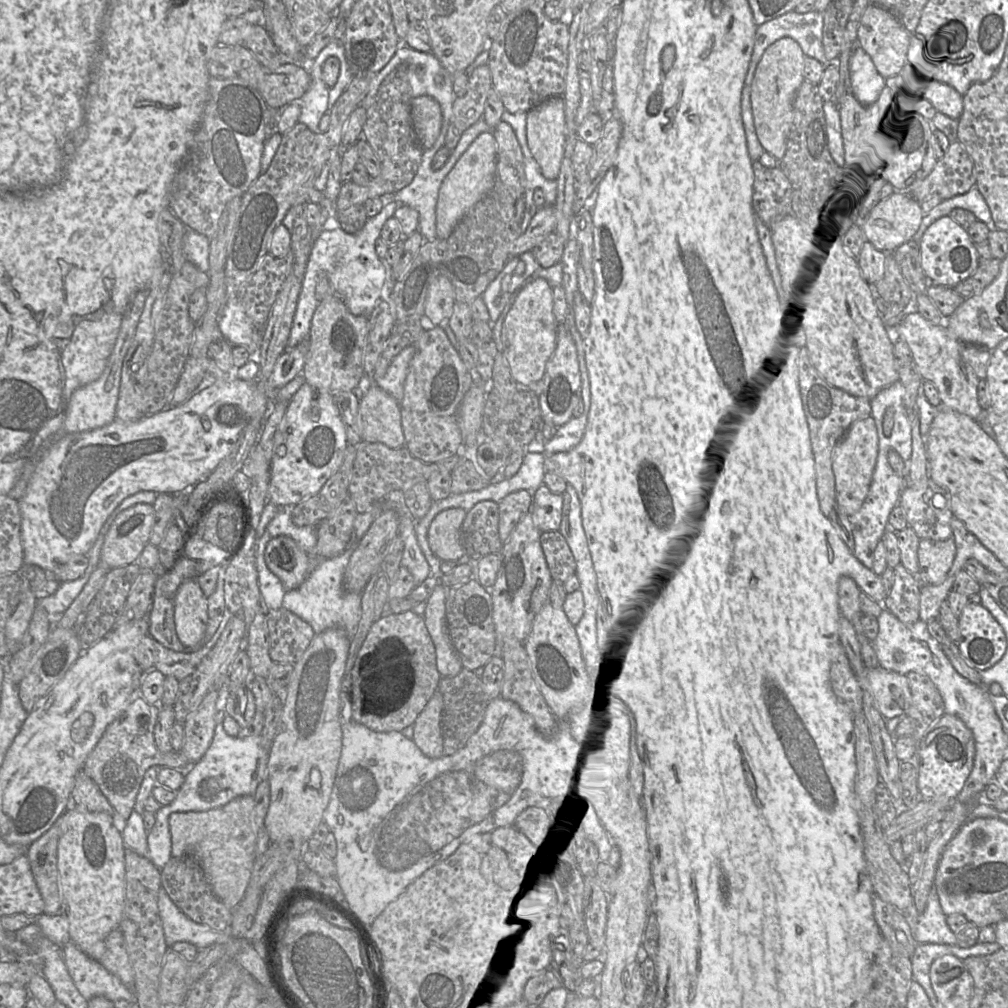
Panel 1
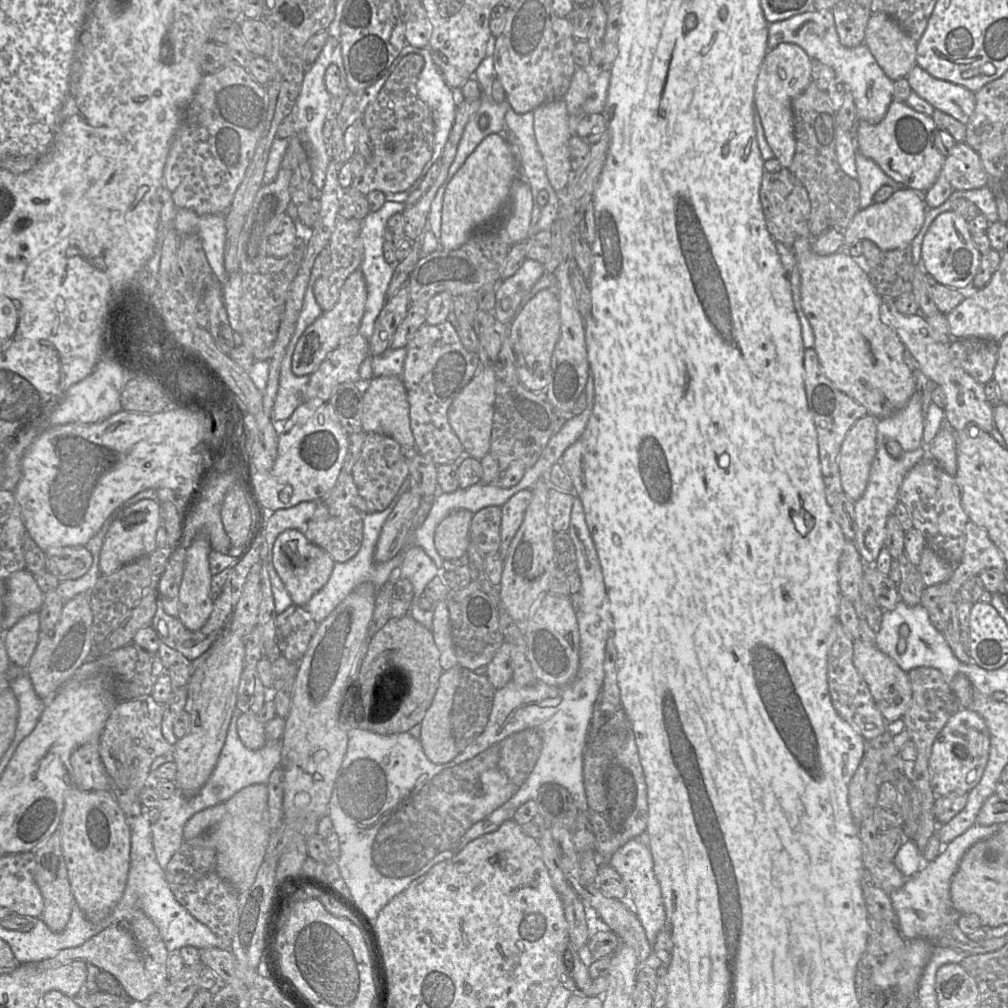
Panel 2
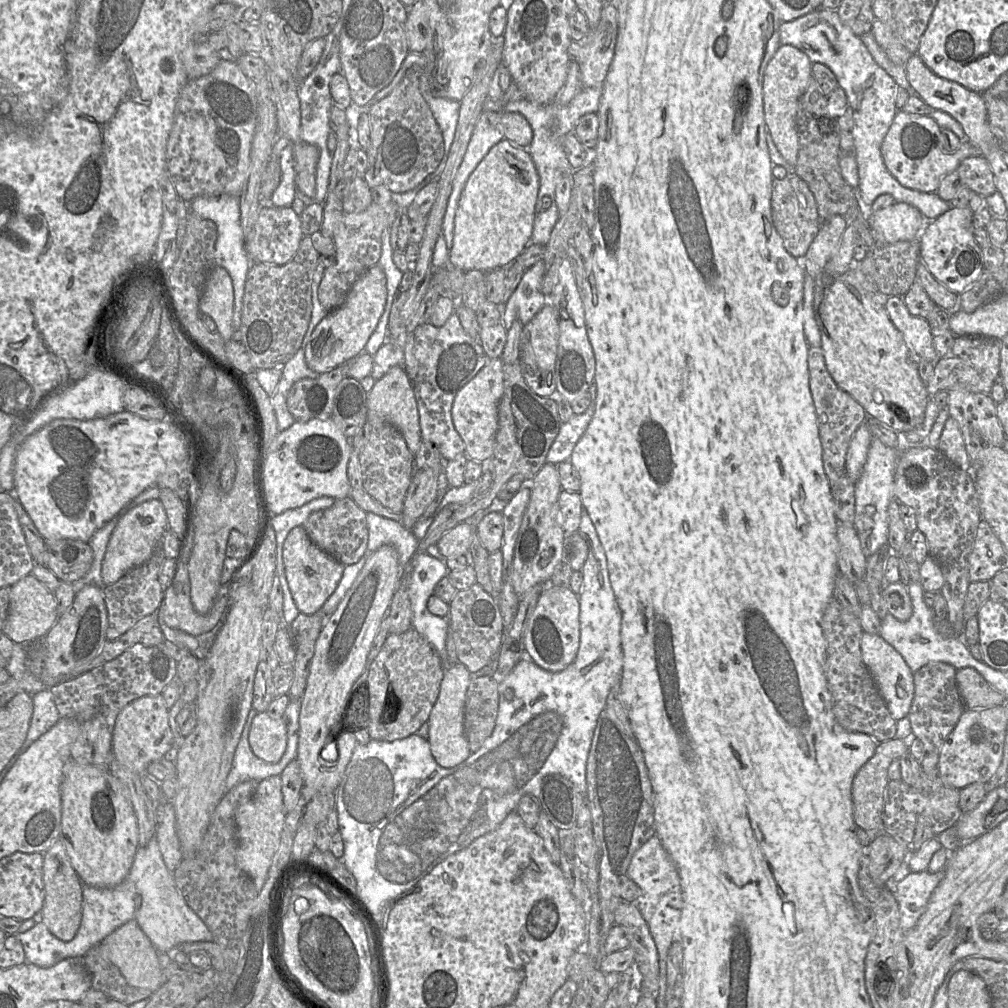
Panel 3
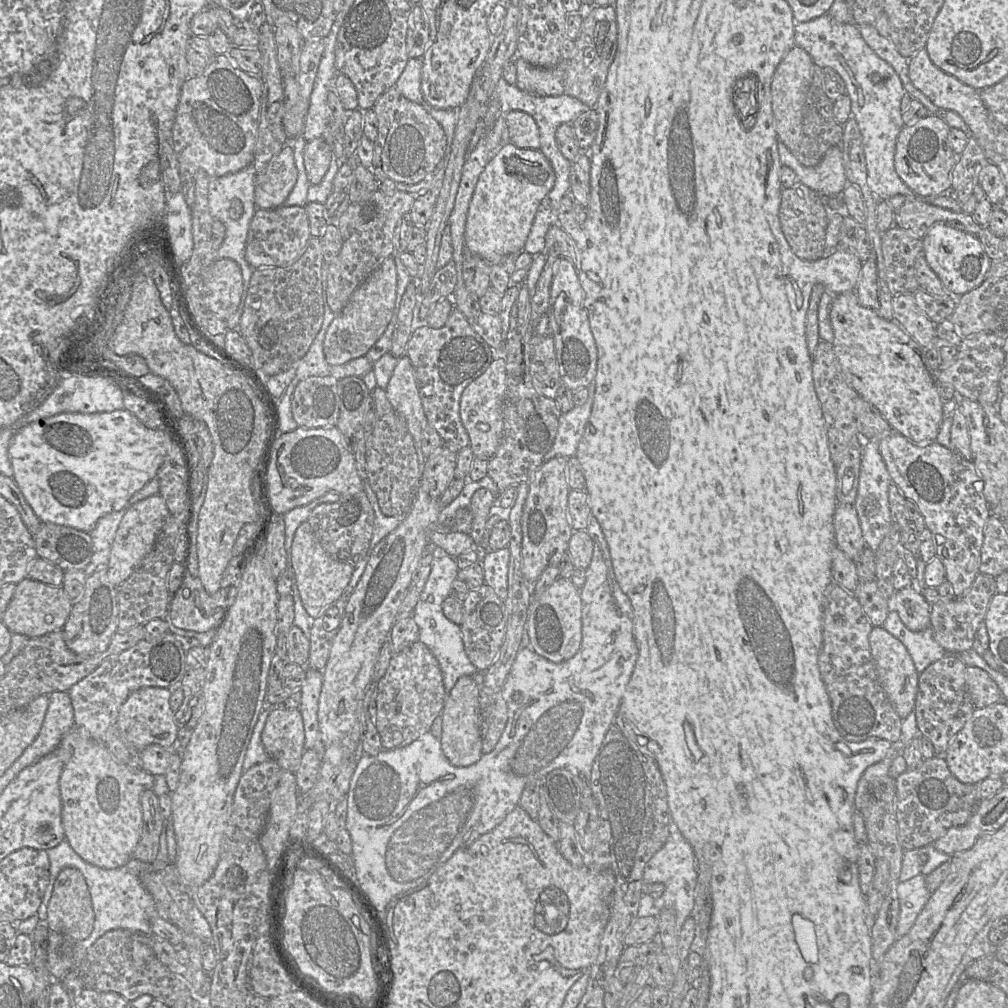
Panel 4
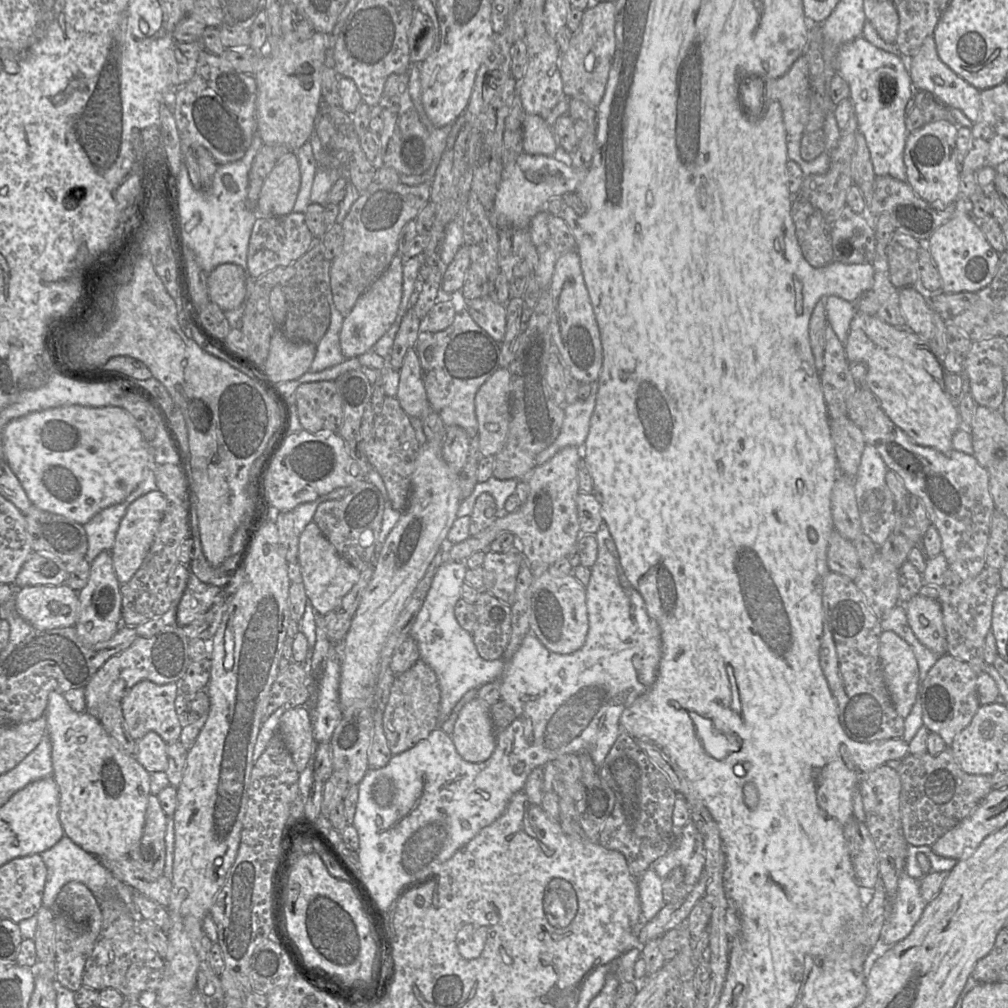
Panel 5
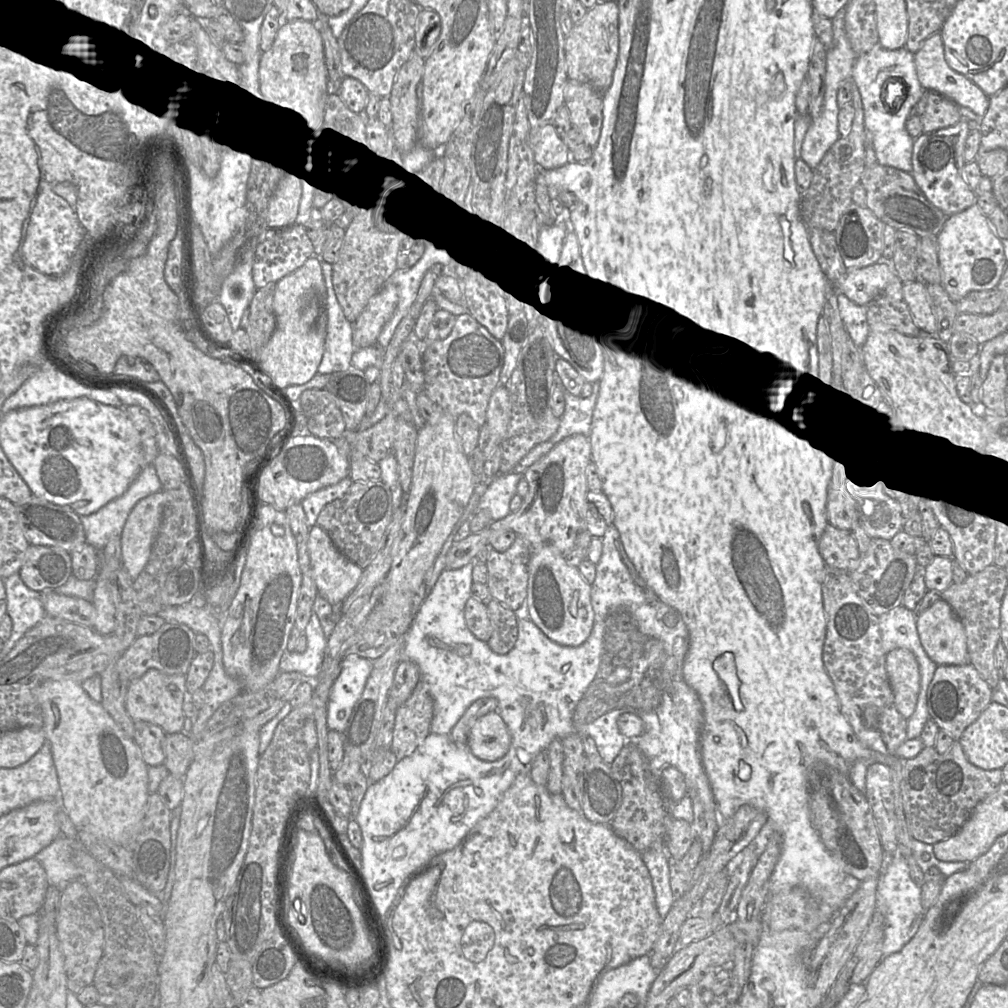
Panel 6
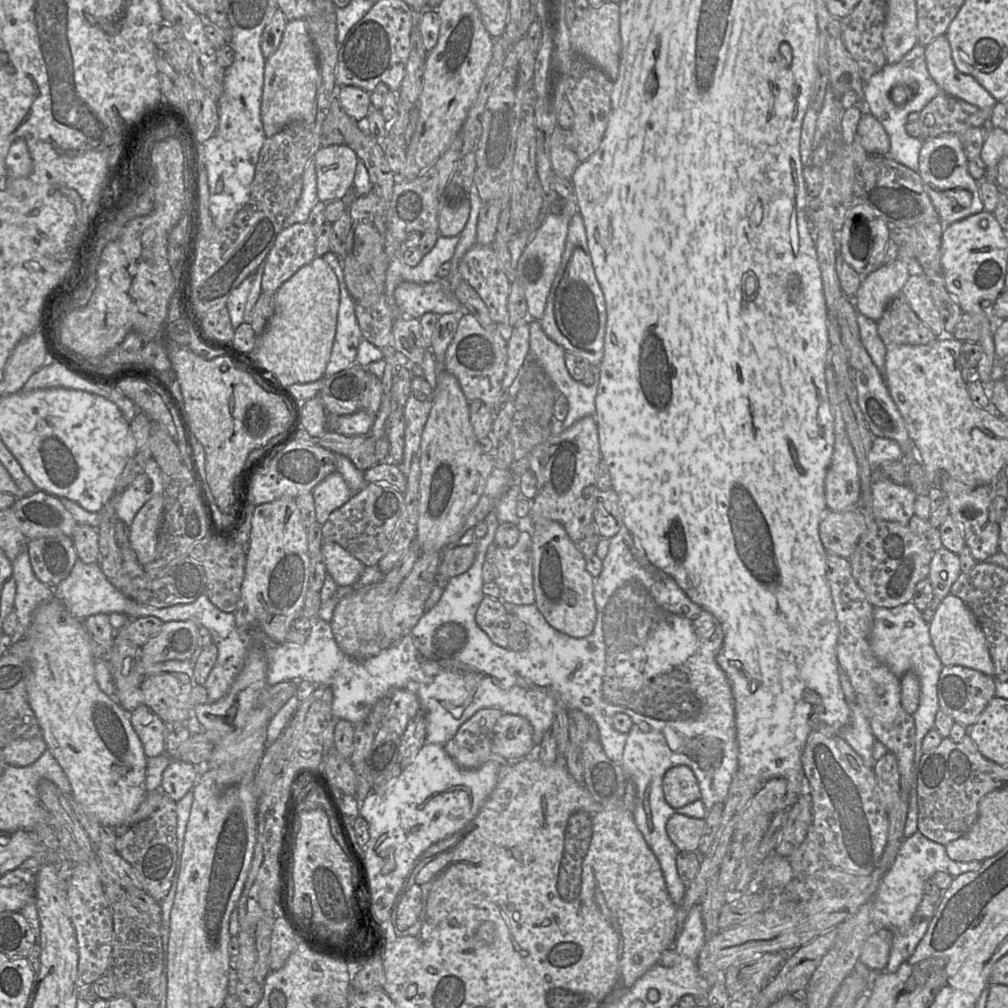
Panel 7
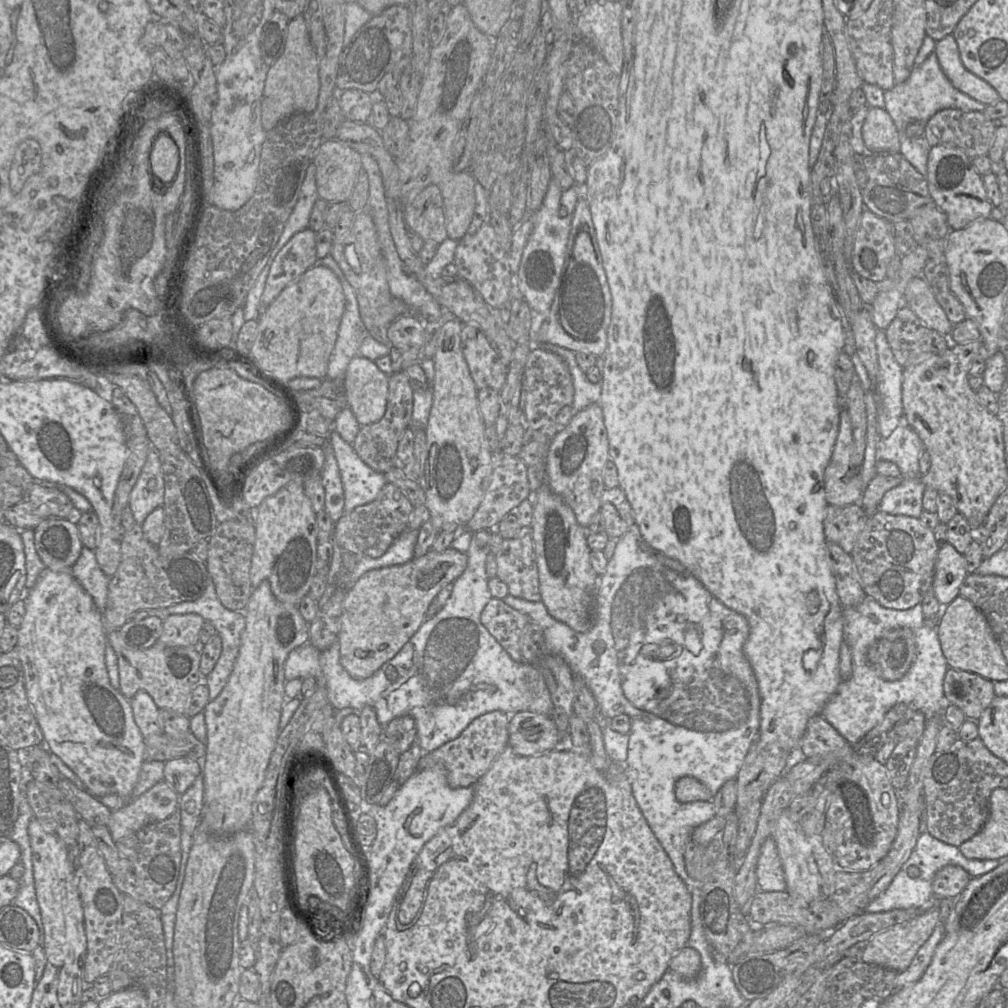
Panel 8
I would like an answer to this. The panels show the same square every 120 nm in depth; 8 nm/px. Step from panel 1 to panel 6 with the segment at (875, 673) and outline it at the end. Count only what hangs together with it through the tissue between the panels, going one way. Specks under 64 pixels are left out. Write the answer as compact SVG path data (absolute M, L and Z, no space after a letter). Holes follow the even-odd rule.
M896 648L886 654L886 670L899 713L909 719L916 708L920 691L920 669L915 655Z

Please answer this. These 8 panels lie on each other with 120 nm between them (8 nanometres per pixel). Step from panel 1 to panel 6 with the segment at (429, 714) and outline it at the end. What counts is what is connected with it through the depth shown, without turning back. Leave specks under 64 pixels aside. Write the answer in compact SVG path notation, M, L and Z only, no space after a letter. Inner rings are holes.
M497 711L490 712L472 726L467 747L479 760L493 762L502 758L509 750L511 735Z

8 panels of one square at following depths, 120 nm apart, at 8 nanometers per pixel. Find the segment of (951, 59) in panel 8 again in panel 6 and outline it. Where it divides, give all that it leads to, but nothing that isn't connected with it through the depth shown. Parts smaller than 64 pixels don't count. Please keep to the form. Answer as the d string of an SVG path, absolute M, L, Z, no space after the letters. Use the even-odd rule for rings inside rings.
M940 33L928 37L921 49L915 53L918 79L926 91L935 91L955 102L958 106L972 110L983 117L988 110L990 97L965 75L952 69L945 59L944 44Z

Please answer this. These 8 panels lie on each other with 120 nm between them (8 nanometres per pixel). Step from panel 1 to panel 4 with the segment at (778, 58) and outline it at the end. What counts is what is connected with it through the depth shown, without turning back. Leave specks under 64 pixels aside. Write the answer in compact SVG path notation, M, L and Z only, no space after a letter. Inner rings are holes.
M794 46L779 63L771 84L771 104L777 137L792 152L797 152L802 142L803 109L812 82L813 63L812 57L803 48Z

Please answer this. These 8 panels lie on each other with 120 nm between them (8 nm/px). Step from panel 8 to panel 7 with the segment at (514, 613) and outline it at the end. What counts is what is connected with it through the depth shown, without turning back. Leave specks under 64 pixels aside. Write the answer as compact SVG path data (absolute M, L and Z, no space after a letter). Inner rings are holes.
M489 596L483 598L475 614L477 625L489 636L492 642L507 649L509 614L500 600Z

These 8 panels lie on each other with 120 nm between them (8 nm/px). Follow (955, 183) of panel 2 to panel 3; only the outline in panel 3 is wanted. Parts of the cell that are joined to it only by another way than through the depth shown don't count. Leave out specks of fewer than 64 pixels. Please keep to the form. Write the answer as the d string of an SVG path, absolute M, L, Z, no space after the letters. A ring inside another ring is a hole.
M970 156L962 160L957 168L964 185L973 193L986 198L995 193L994 174L983 156Z

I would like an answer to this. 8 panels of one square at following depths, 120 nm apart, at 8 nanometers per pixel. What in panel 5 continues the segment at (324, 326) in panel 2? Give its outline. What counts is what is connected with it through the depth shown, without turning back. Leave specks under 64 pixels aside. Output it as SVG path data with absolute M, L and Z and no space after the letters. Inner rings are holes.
M395 255L388 268L358 299L351 313L344 318L340 332L340 347L345 359L358 358L371 351L376 342L393 325L402 298L403 257Z

